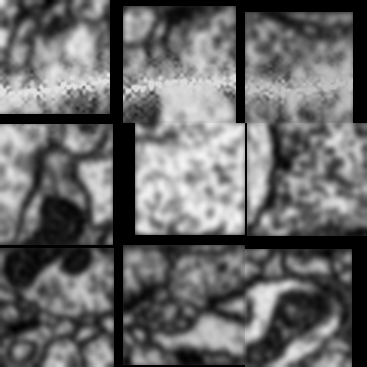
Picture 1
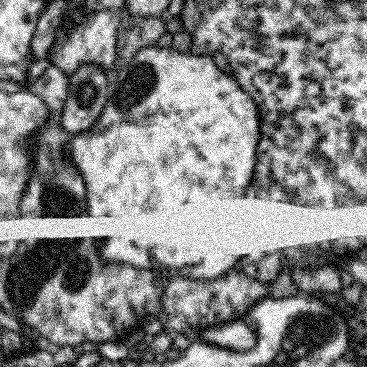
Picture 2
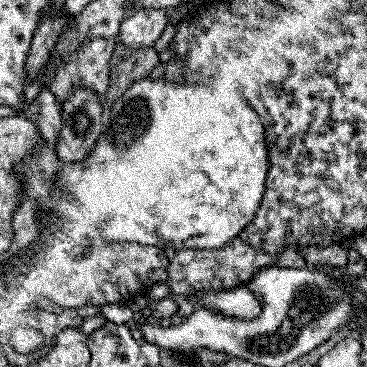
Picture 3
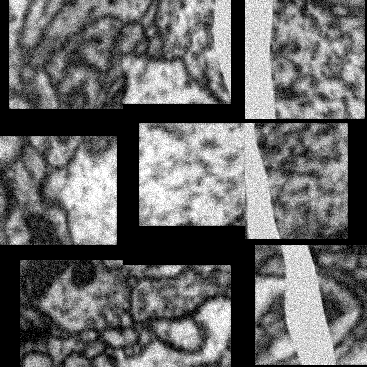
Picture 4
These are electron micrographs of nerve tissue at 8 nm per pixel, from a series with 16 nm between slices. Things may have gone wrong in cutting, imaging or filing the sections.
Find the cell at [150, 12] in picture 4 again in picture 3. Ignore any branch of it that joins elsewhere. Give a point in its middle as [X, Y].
[163, 44]

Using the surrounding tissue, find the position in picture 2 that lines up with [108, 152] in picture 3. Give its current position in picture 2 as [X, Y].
[112, 117]

